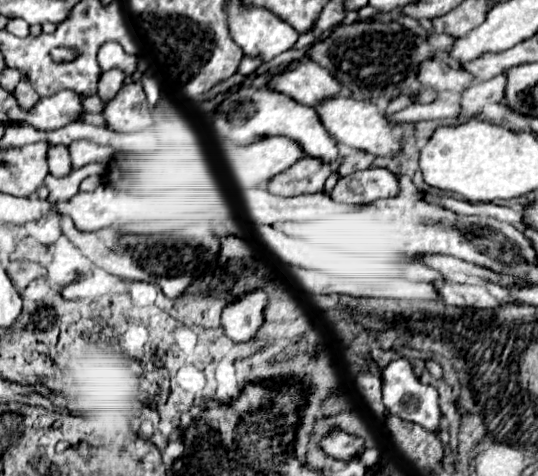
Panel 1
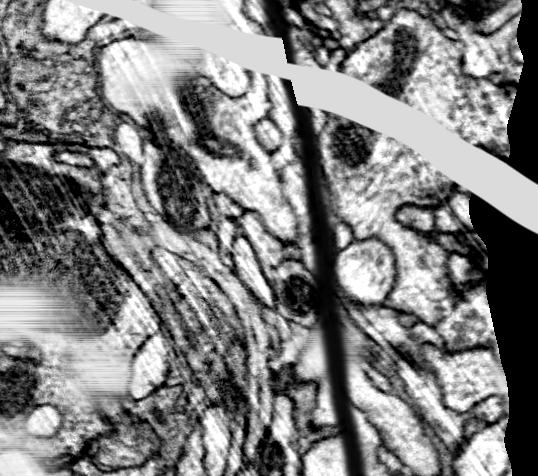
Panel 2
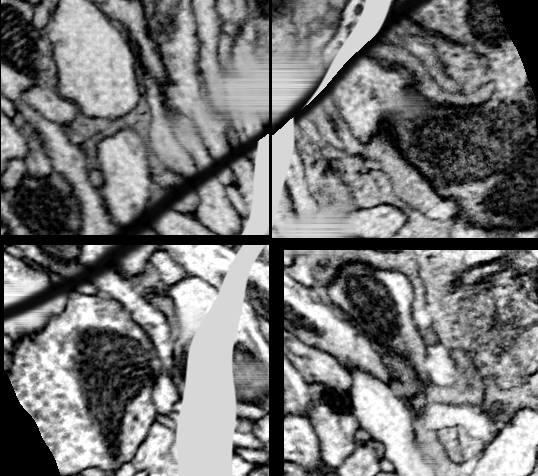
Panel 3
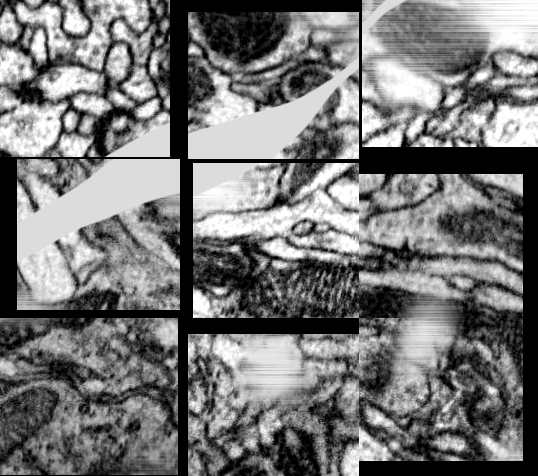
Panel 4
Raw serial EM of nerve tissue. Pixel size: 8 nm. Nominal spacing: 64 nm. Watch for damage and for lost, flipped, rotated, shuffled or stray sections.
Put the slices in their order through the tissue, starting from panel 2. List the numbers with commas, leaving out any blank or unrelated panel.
2, 3, 1, 4

